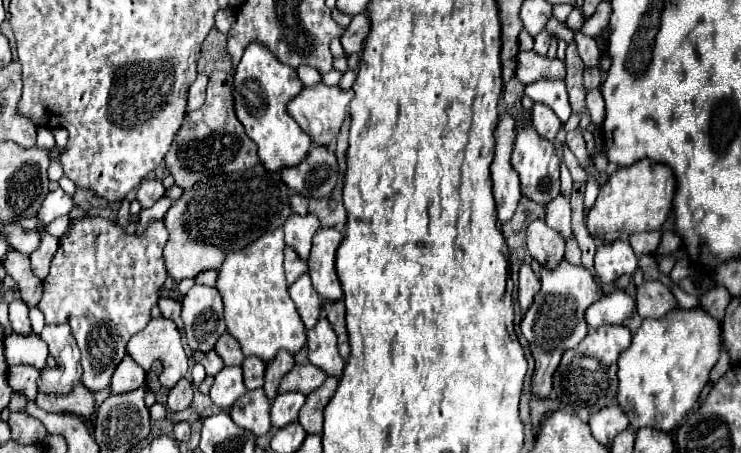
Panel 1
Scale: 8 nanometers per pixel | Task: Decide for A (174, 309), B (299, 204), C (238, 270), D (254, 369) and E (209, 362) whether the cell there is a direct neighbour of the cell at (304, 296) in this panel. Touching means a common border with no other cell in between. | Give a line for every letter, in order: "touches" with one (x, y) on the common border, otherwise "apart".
A: apart
B: apart
C: touches (295, 307)
D: apart
E: apart

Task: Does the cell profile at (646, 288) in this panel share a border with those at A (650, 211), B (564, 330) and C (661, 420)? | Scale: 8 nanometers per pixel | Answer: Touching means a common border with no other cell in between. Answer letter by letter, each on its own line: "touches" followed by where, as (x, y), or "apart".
A: apart
B: apart
C: touches (662, 316)

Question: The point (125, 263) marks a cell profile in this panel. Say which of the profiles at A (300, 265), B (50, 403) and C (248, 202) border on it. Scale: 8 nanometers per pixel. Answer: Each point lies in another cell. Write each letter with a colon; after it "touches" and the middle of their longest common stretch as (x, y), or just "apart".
A: apart
B: touches (87, 388)
C: touches (164, 246)

